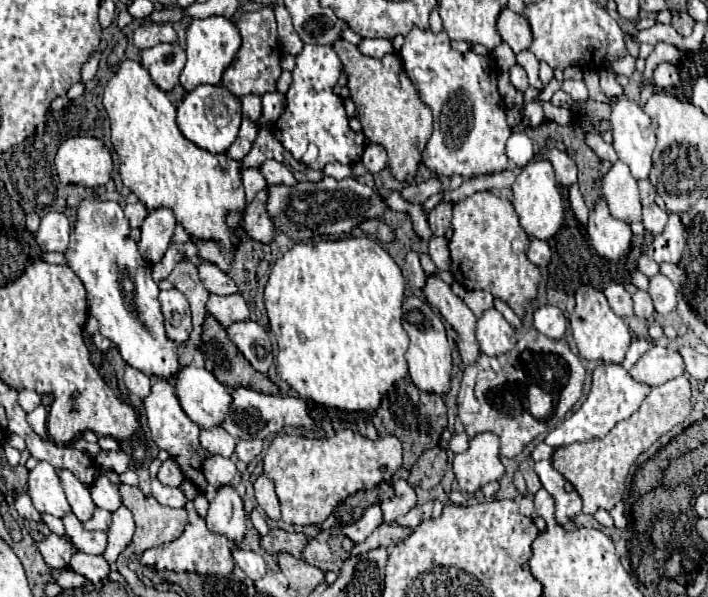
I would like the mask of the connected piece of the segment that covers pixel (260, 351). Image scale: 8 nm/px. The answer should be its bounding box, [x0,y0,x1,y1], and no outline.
[226,320,274,374]

